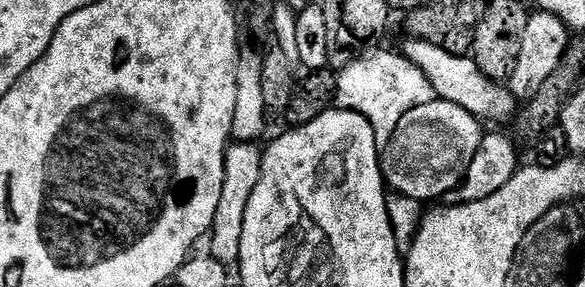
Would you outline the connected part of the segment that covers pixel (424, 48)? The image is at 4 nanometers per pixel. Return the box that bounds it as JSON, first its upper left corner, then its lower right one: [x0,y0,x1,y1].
[402,39,517,122]

